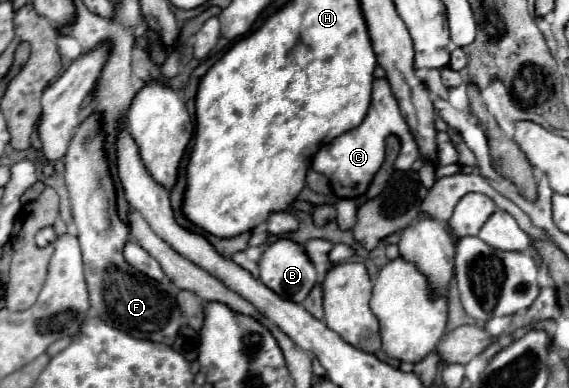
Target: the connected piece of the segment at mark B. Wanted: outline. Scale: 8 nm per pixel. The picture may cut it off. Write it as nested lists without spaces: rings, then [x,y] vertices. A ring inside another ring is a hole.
[[[279,238],[277,242],[267,246],[267,250],[263,252],[263,256],[259,260],[259,272],[261,272],[259,280],[265,286],[269,286],[277,294],[287,296],[289,300],[295,300],[295,302],[303,302],[317,282],[317,270],[313,266],[313,262],[309,260],[305,248],[291,238]]]

